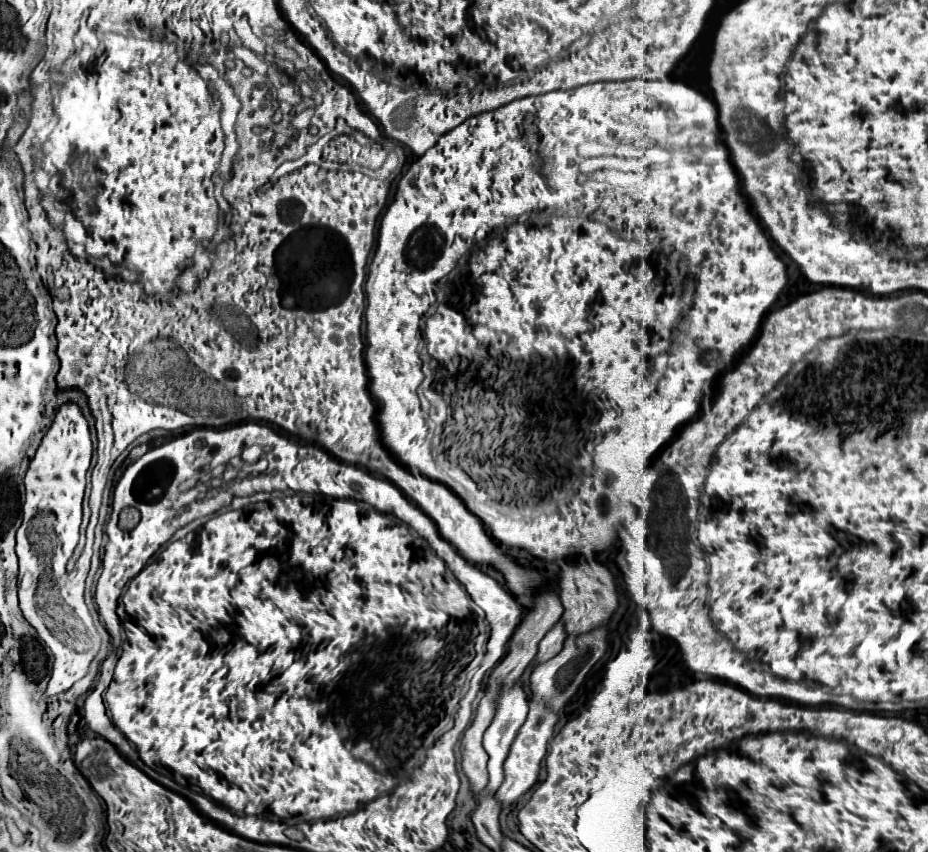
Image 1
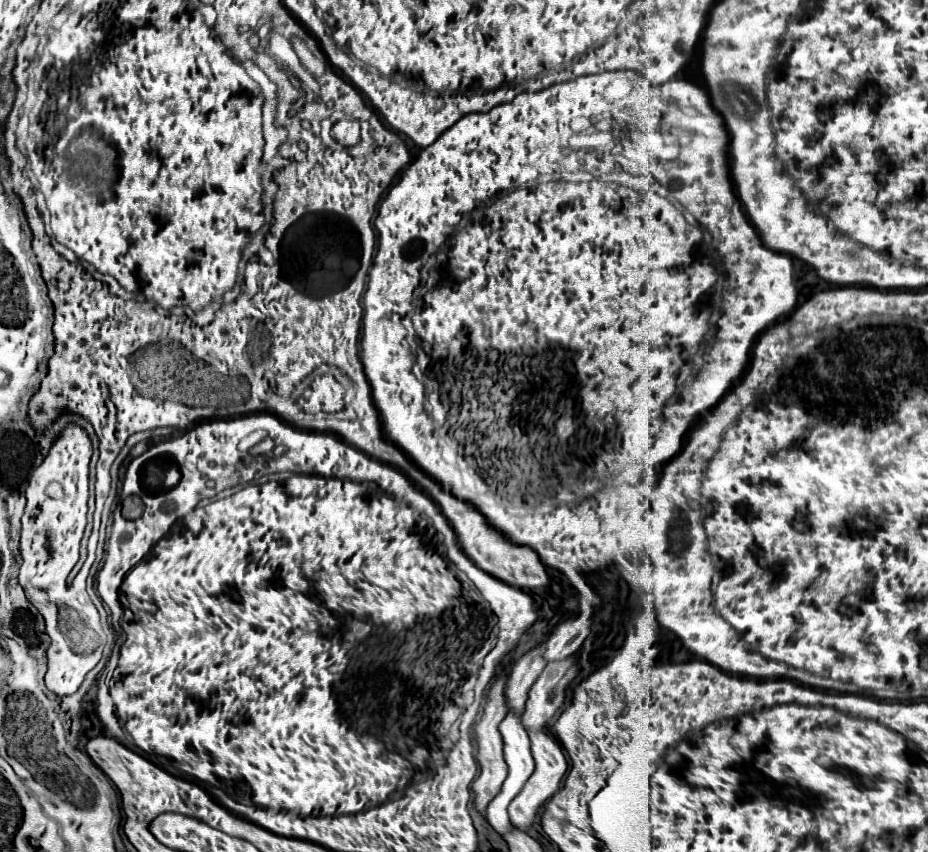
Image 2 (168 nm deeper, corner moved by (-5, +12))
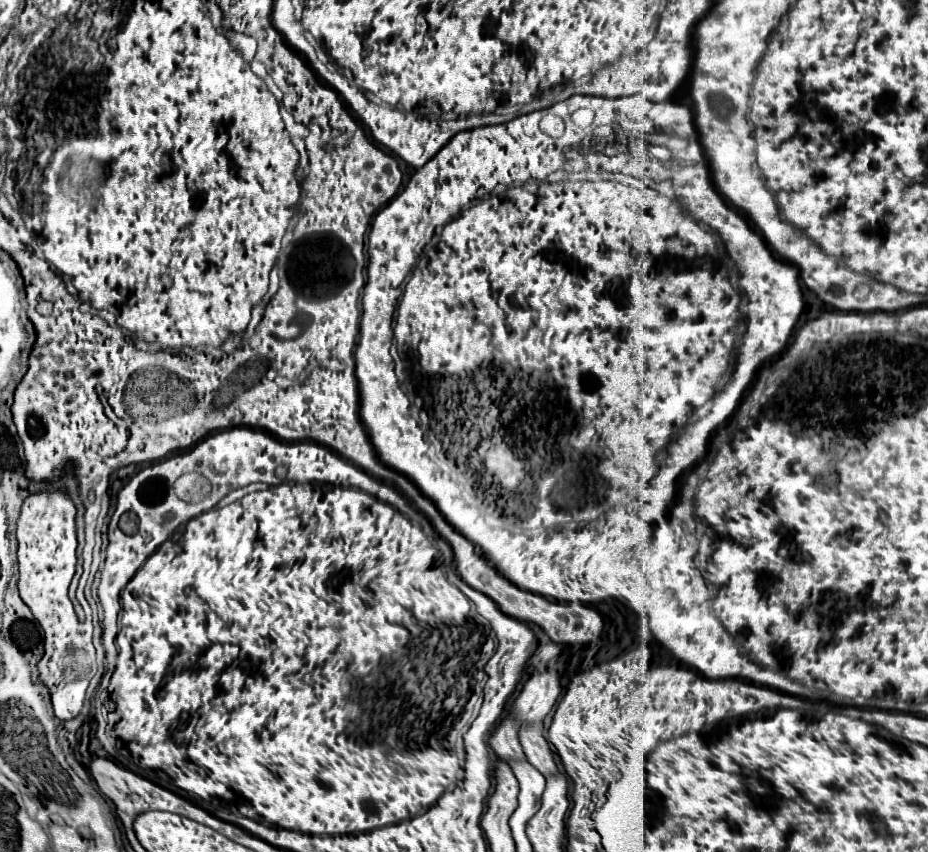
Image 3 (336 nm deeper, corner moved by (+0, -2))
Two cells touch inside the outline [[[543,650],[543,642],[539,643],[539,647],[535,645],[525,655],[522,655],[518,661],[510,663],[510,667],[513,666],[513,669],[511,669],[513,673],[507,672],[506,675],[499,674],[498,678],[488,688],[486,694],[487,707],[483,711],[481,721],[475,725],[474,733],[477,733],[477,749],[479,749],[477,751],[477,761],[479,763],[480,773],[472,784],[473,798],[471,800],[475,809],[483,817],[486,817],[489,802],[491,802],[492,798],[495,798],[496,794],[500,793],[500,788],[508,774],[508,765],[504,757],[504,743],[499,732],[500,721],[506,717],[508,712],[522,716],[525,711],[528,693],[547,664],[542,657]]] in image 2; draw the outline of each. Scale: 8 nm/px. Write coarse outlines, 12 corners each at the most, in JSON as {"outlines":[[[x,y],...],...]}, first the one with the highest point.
{"outlines":[[[544,644],[510,663],[508,712],[522,716],[528,693],[547,664]],[[505,674],[486,694],[477,733],[480,773],[471,801],[486,817],[508,774],[500,721],[508,713]]]}

